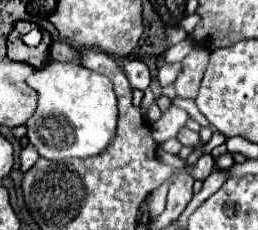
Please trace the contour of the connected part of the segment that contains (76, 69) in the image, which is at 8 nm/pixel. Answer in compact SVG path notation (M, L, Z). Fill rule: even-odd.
M51 60L47 68L29 76L29 84L39 94L39 106L27 122L27 138L43 158L93 158L105 152L117 136L117 96L107 76L77 64Z

